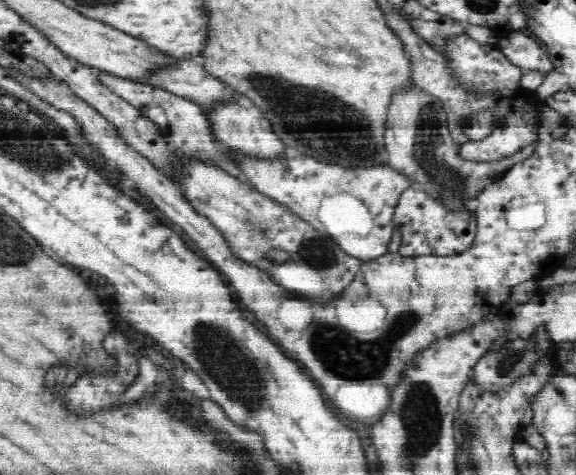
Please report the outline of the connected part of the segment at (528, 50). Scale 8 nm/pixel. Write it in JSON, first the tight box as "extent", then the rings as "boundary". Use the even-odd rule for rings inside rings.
{"extent":[497,32,553,73],"boundary":[[[512,32],[497,45],[506,58],[524,72],[537,70],[546,73],[553,69],[552,61],[533,39],[520,32]]]}

